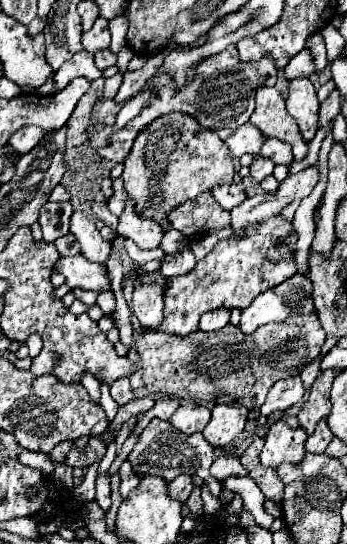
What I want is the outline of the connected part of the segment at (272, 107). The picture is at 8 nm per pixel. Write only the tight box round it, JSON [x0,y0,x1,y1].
[249,87,309,161]

